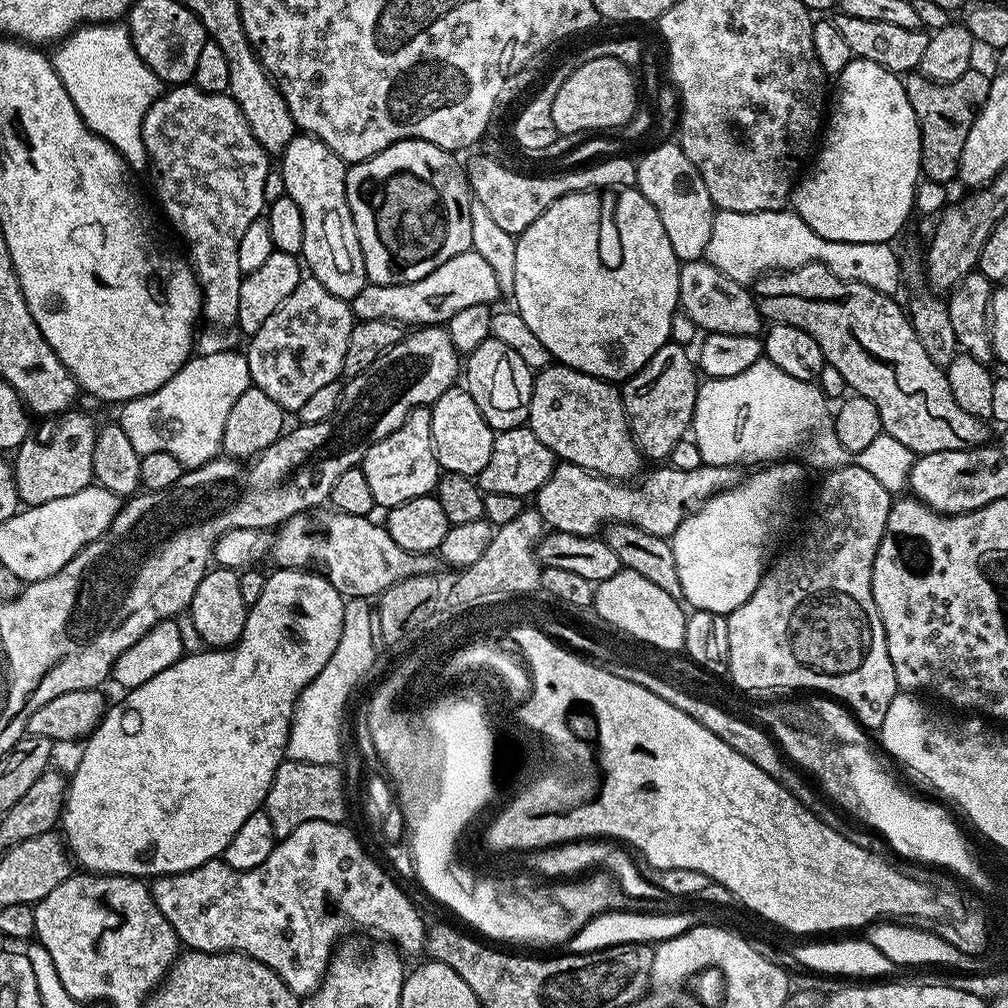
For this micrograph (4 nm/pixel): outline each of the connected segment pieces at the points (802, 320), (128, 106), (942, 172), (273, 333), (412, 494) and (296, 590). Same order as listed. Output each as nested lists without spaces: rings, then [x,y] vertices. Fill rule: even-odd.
[[[807,264],[801,268],[769,272],[755,281],[751,285],[750,291],[756,297],[756,305],[763,314],[765,321],[774,324],[785,324],[786,326],[798,326],[798,330],[806,330],[806,334],[810,334],[810,338],[814,338],[814,342],[818,342],[818,346],[822,346],[825,364],[834,366],[834,370],[838,370],[838,374],[842,374],[845,385],[855,395],[870,398],[870,402],[874,402],[874,406],[878,406],[878,418],[882,418],[882,426],[886,435],[890,438],[898,438],[898,442],[902,442],[902,446],[909,448],[913,454],[934,454],[935,452],[945,452],[946,450],[970,450],[971,448],[983,448],[985,444],[989,443],[989,421],[974,418],[974,414],[966,414],[966,410],[962,410],[962,406],[958,406],[958,402],[954,402],[954,394],[950,394],[947,371],[939,368],[934,362],[930,362],[922,342],[918,342],[918,334],[914,334],[914,326],[907,311],[901,305],[899,308],[892,301],[893,297],[889,293],[874,290],[862,282],[838,278],[838,274],[831,272],[824,264]]]
[[[120,22],[81,26],[56,50],[56,53],[51,53],[51,62],[56,67],[58,78],[62,78],[62,86],[66,86],[66,94],[70,94],[88,129],[97,132],[102,139],[109,140],[122,154],[129,169],[147,169],[148,150],[144,145],[144,119],[152,103],[162,95],[162,81],[156,77],[154,70],[150,70],[150,66],[146,66],[146,62],[142,62],[142,58],[138,58],[127,27]]]
[[[969,70],[962,78],[954,78],[954,82],[938,82],[930,80],[923,74],[908,74],[903,77],[906,98],[910,98],[910,106],[914,106],[916,120],[920,124],[920,171],[929,180],[951,185],[960,175],[960,159],[966,146],[966,134],[970,134],[970,126],[974,126],[976,115],[986,102],[992,85],[989,73]]]
[[[311,274],[305,275],[294,286],[290,298],[258,326],[258,330],[247,341],[246,355],[250,366],[250,378],[252,384],[258,390],[263,390],[265,394],[270,394],[278,406],[282,406],[285,413],[296,414],[302,406],[306,406],[308,401],[316,391],[322,386],[327,386],[329,382],[340,380],[344,376],[342,361],[346,359],[346,346],[350,342],[350,330],[354,323],[352,315],[352,305],[349,301],[338,298],[318,282]]]
[[[431,407],[415,408],[411,414],[386,438],[374,442],[366,450],[359,468],[366,474],[366,482],[374,493],[374,502],[387,510],[410,498],[422,498],[435,493],[436,484],[442,475],[440,463],[436,460],[430,430]]]
[[[286,568],[283,570],[273,571],[273,576],[269,575],[264,581],[264,589],[258,602],[250,605],[248,617],[246,618],[246,626],[242,630],[240,640],[231,648],[223,650],[201,650],[191,654],[181,656],[178,662],[174,662],[174,666],[166,666],[166,670],[162,670],[162,674],[154,674],[154,678],[150,678],[150,682],[142,682],[142,686],[127,689],[124,697],[117,702],[116,705],[109,707],[105,711],[100,723],[96,729],[92,731],[91,736],[83,741],[84,753],[80,756],[80,765],[72,772],[72,780],[67,781],[66,795],[64,797],[64,807],[62,809],[62,828],[64,824],[64,832],[62,831],[62,839],[71,855],[74,857],[75,863],[80,864],[81,869],[87,870],[92,874],[103,874],[106,876],[135,876],[137,878],[155,878],[157,876],[169,876],[170,874],[178,874],[186,870],[194,870],[198,866],[202,866],[206,862],[223,857],[226,846],[230,846],[230,842],[234,838],[234,834],[238,834],[238,829],[242,826],[242,822],[246,822],[246,818],[250,818],[250,814],[254,814],[263,805],[266,794],[270,790],[270,782],[274,778],[277,766],[286,759],[288,750],[288,731],[292,725],[292,711],[296,708],[296,700],[300,697],[300,691],[310,683],[314,678],[318,678],[318,674],[322,670],[322,666],[326,666],[326,662],[330,662],[330,658],[334,654],[334,650],[338,650],[338,642],[342,638],[342,630],[344,629],[344,601],[345,597],[335,586],[323,575],[317,574],[312,570],[297,570],[295,568]]]

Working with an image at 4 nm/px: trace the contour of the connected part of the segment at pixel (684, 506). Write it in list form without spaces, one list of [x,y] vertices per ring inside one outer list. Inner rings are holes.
[[[557,463],[555,470],[550,474],[550,478],[546,478],[544,485],[534,494],[535,511],[540,513],[540,517],[544,519],[545,525],[549,529],[566,534],[595,536],[609,524],[633,524],[655,536],[671,538],[678,530],[678,526],[682,526],[682,522],[690,513],[696,511],[714,494],[734,487],[742,478],[741,469],[735,464],[714,466],[703,463],[698,470],[678,470],[671,466],[653,468],[656,469],[649,476],[641,475],[639,477],[639,480],[641,479],[640,484],[636,484],[637,482],[624,483],[618,480],[607,480],[604,476],[587,472],[586,469],[577,464]]]

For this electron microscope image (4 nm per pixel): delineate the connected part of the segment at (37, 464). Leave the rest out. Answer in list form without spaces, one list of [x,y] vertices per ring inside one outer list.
[[[76,411],[59,413],[60,425],[53,430],[52,437],[45,444],[39,444],[35,438],[29,438],[23,440],[20,447],[15,449],[14,471],[21,505],[54,502],[54,498],[67,498],[69,494],[78,494],[78,490],[93,483],[94,442],[98,420],[88,412]]]

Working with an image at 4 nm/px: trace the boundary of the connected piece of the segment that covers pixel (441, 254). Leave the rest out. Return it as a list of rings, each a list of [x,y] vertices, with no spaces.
[[[399,140],[397,144],[392,144],[386,150],[366,158],[362,162],[351,165],[346,174],[346,202],[350,206],[350,214],[354,218],[354,226],[358,234],[358,242],[362,246],[362,258],[364,259],[364,269],[369,281],[373,284],[409,284],[418,282],[418,278],[426,278],[430,270],[438,270],[442,262],[454,258],[458,254],[469,251],[472,246],[470,238],[470,206],[473,202],[472,187],[468,184],[467,171],[456,161],[457,157],[444,148],[434,146],[425,140]]]

